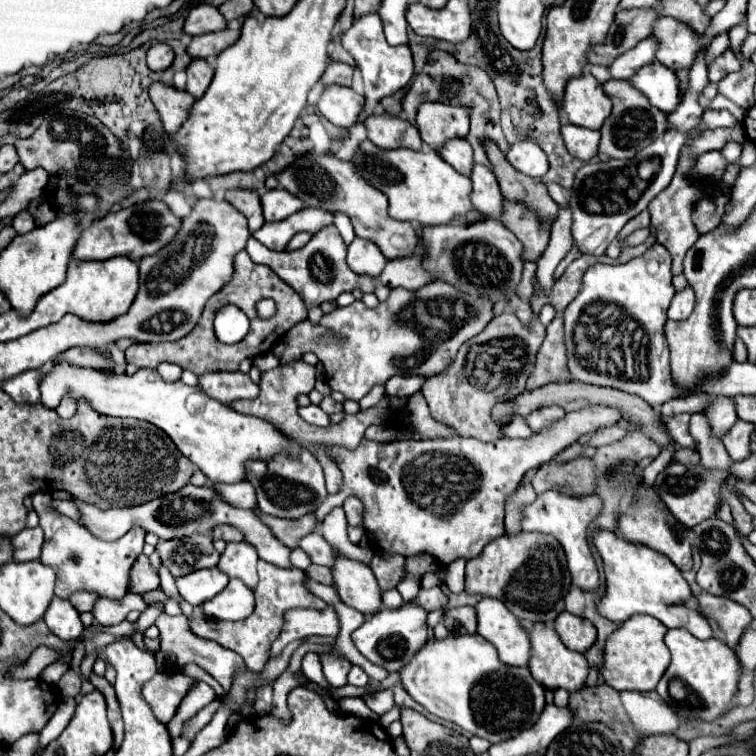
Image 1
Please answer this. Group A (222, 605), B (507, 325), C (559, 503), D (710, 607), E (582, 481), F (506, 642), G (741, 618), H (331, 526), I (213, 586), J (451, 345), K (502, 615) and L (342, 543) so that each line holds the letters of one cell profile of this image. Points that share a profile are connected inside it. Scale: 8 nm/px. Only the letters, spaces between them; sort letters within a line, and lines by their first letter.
A
B
C
D G
E
F K
H L
I
J

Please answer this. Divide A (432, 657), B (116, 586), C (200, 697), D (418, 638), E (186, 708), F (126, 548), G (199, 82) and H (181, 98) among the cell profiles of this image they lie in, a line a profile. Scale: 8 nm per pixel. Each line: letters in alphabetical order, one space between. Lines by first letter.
A
B F
C E
D
G
H

